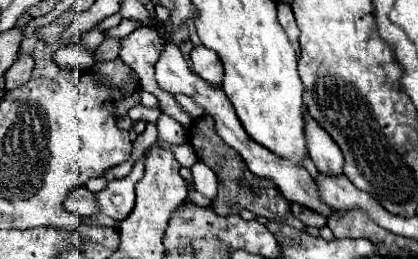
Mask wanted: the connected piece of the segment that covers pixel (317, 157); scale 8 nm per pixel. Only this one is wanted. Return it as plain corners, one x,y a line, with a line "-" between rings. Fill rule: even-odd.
306,114
306,144
308,154
320,174
324,176
342,176
344,174
344,156
336,142

